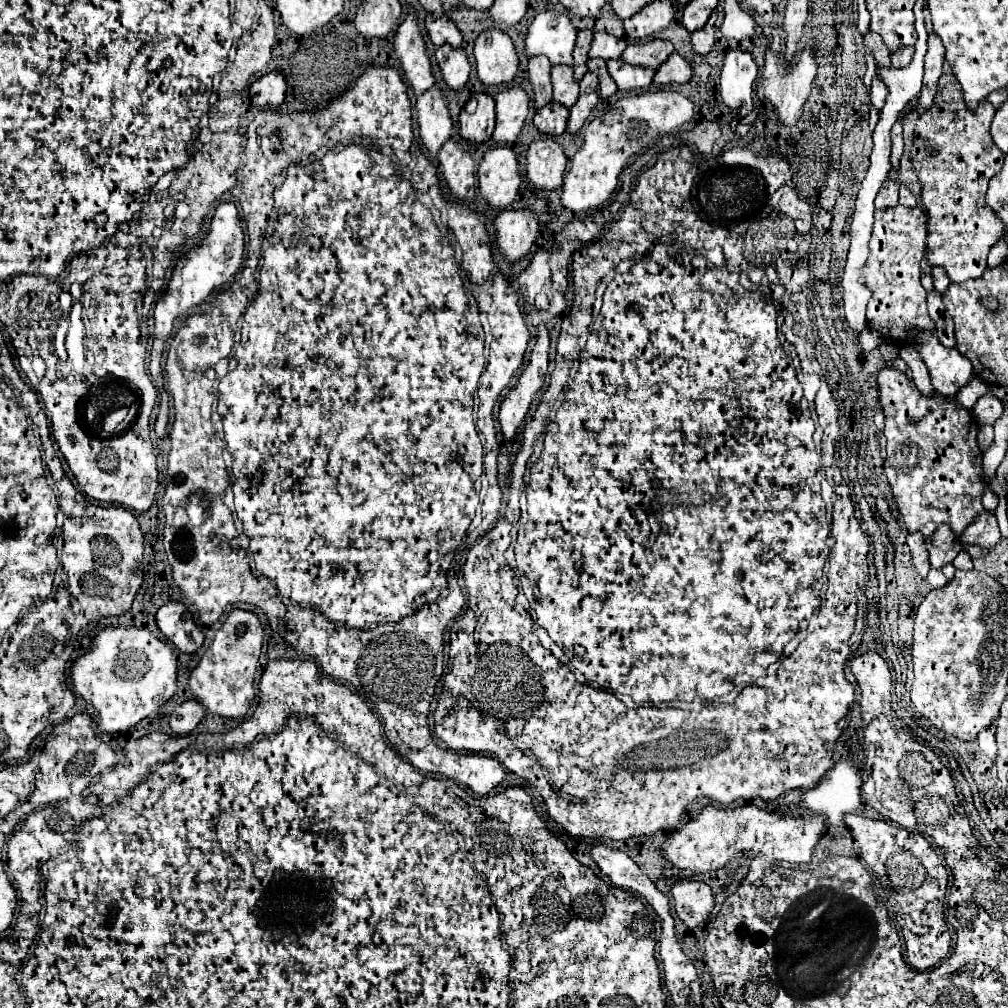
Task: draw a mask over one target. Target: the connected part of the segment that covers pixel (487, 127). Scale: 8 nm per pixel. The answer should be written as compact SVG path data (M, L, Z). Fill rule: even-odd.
M474 93L478 107L474 113L460 113L460 135L472 143L486 143L494 129L494 99L488 93Z

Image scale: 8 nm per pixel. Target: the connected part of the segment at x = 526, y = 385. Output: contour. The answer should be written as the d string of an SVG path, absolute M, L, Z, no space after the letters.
M538 325L538 341L530 353L530 361L528 361L526 369L522 371L516 387L510 389L510 393L506 395L506 399L500 405L498 421L500 421L502 433L508 441L514 439L518 427L522 425L522 421L530 409L530 403L534 401L536 393L540 391L540 387L544 383L549 365L548 345L550 345L548 329L546 329L546 325Z

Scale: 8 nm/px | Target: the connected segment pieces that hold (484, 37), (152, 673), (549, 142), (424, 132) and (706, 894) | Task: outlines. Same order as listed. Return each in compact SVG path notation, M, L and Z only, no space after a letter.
M490 27L478 35L474 57L478 77L484 85L506 85L518 71L516 47L498 27Z
M104 629L92 643L92 649L84 653L72 667L72 683L74 693L82 695L88 703L94 705L98 713L98 729L106 733L126 731L140 723L144 717L152 715L158 707L162 707L176 693L176 655L170 645L152 635L146 629Z
M546 137L534 141L526 153L526 159L528 179L538 189L556 189L562 185L568 159L564 155L564 149L554 139Z
M438 85L424 91L416 99L418 109L418 123L420 123L420 137L426 149L436 155L440 145L452 135L452 117L446 105L446 97Z
M680 881L672 887L676 915L688 929L702 927L714 907L714 893L702 881Z

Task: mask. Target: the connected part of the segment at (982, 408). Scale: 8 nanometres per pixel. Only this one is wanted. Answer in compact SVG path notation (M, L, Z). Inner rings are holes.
M990 391L984 393L984 397L980 397L980 401L976 401L976 405L972 407L972 415L980 425L992 425L1002 413L1004 413L1004 403Z

